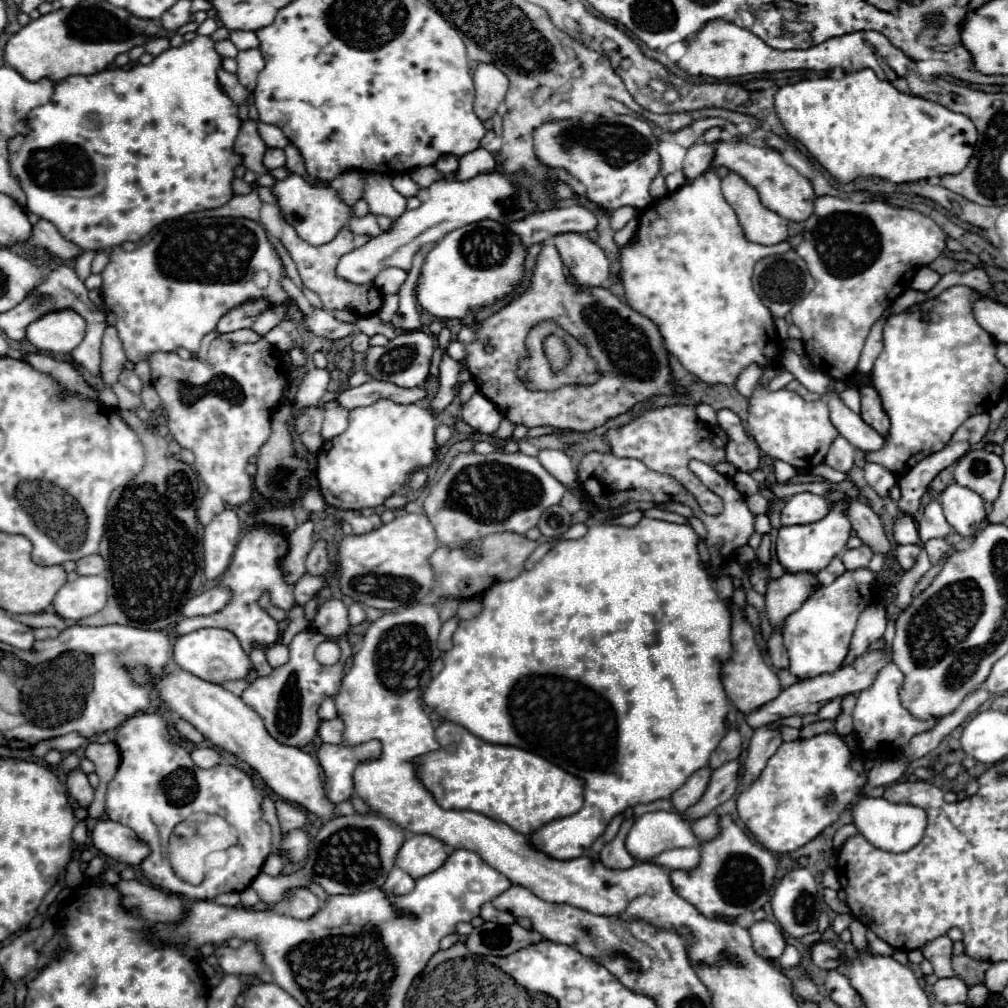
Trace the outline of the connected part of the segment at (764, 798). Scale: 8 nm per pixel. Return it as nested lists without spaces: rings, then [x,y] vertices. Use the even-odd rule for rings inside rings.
[[[820,734],[808,740],[800,738],[796,742],[782,742],[766,762],[760,776],[738,796],[736,808],[740,820],[770,852],[786,854],[802,848],[824,828],[834,824],[850,802],[862,794],[874,760],[862,760],[862,774],[850,766],[850,760],[852,752],[838,734]]]

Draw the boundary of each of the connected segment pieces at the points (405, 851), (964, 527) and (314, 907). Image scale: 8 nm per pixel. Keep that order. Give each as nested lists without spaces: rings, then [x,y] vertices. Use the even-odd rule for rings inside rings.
[[[414,834],[400,846],[396,854],[396,866],[416,880],[440,868],[446,858],[446,846],[440,840],[426,834]]]
[[[956,482],[950,484],[938,500],[944,508],[946,520],[962,536],[974,536],[980,522],[986,518],[984,500],[970,488],[964,488]]]
[[[298,888],[292,892],[288,898],[288,914],[298,920],[308,920],[320,910],[320,900],[308,890],[308,888]]]

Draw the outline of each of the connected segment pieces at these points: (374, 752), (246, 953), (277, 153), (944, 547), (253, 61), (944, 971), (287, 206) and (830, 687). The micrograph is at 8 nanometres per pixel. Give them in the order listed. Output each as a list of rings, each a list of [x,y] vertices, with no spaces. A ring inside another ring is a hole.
[[[370,740],[356,746],[322,744],[318,748],[318,760],[326,778],[328,798],[338,804],[354,794],[352,774],[362,762],[370,762],[382,754],[380,740]]]
[[[254,940],[244,942],[240,948],[220,946],[214,956],[226,974],[258,974],[266,968],[258,944]]]
[[[268,148],[266,154],[264,154],[264,166],[268,170],[274,170],[274,168],[284,168],[286,164],[286,156],[284,156],[284,150],[280,148]]]
[[[928,540],[928,542],[924,542],[922,544],[924,546],[924,550],[928,552],[928,558],[930,558],[930,562],[932,564],[936,564],[936,562],[940,562],[948,552],[950,552],[950,544],[946,544],[946,540]]]
[[[254,48],[254,50],[238,52],[236,62],[238,62],[238,80],[240,80],[240,84],[252,92],[256,88],[258,72],[264,68],[264,58],[262,58],[260,50]]]
[[[940,936],[934,938],[930,942],[926,942],[920,950],[924,954],[924,958],[934,966],[934,974],[938,978],[956,977],[952,966],[950,966],[952,958],[953,942],[948,936]]]
[[[290,172],[284,180],[276,180],[276,184],[272,186],[272,192],[278,200],[278,208],[280,208],[280,214],[284,216],[284,220],[298,232],[298,236],[302,240],[306,240],[312,246],[322,246],[322,244],[330,242],[346,226],[350,216],[370,214],[364,198],[360,198],[354,206],[348,206],[342,202],[340,194],[332,186],[310,184],[306,178],[302,178],[300,174],[294,174],[294,172]]]
[[[874,650],[874,652],[868,652],[868,654],[862,654],[860,658],[856,658],[850,666],[846,668],[838,668],[836,672],[828,674],[828,676],[816,676],[816,678],[810,678],[810,680],[798,680],[796,684],[788,686],[782,690],[782,694],[774,700],[770,700],[768,704],[760,706],[758,710],[750,712],[746,716],[746,722],[752,726],[752,728],[762,728],[766,724],[772,724],[772,722],[778,722],[782,718],[788,718],[788,716],[794,716],[794,714],[800,714],[800,716],[806,716],[806,714],[816,714],[828,700],[836,698],[836,696],[846,696],[850,692],[858,694],[862,692],[864,688],[868,688],[868,684],[872,684],[872,680],[876,678],[876,672],[890,662],[890,652],[884,652],[884,650]]]

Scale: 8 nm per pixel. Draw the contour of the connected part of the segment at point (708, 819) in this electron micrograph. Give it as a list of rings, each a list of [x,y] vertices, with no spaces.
[[[710,812],[708,816],[696,820],[694,822],[694,834],[696,834],[696,838],[700,838],[702,842],[708,842],[708,840],[716,838],[720,834],[718,820],[720,820],[720,816],[714,814],[714,812]]]

